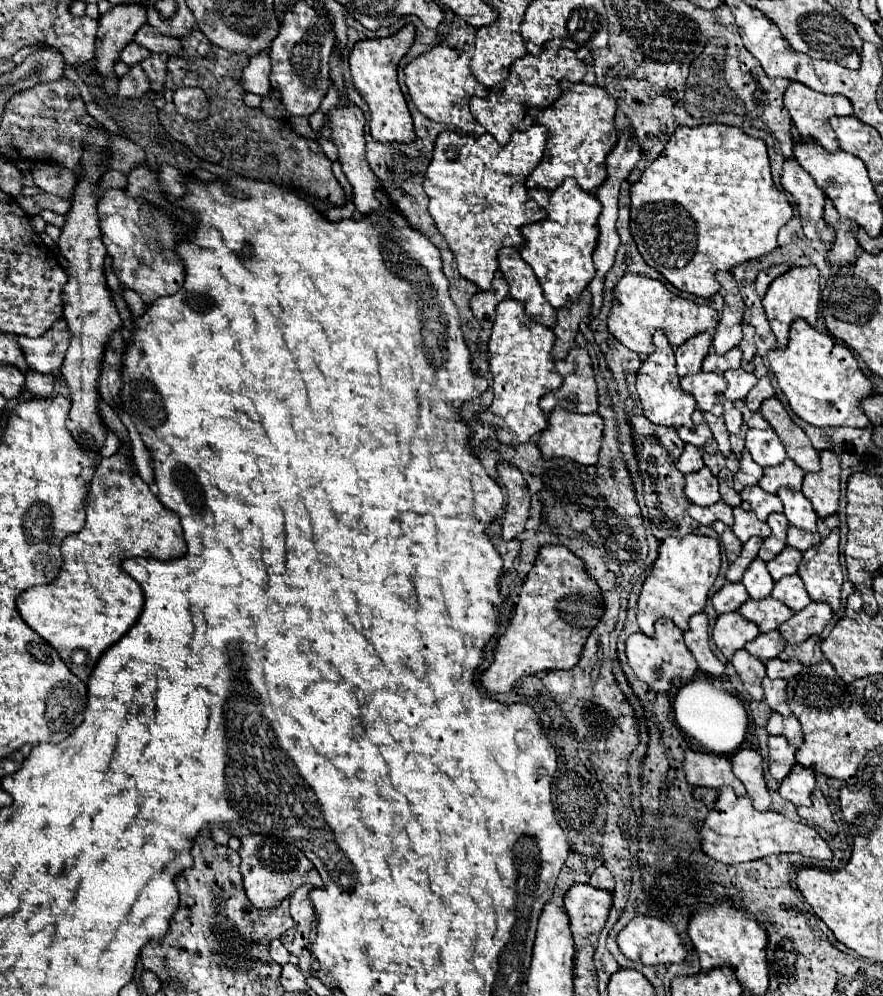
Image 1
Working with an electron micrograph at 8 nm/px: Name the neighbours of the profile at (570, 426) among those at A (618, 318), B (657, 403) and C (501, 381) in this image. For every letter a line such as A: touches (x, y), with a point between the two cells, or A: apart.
A: apart
B: apart
C: touches (548, 424)

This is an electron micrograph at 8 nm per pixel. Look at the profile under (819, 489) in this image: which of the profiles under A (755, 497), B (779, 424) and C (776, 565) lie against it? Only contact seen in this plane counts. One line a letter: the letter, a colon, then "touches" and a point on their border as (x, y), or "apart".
A: apart
B: touches (819, 465)
C: apart

